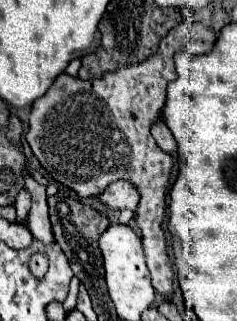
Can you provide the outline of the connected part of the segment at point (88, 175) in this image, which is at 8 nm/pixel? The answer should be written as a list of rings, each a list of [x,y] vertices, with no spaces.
[[[179,23],[163,37],[157,53],[137,65],[125,65],[105,73],[101,79],[81,81],[61,73],[49,91],[31,105],[31,125],[25,135],[33,155],[43,169],[79,197],[99,195],[115,179],[125,179],[139,191],[139,205],[133,215],[151,271],[153,287],[169,297],[173,291],[173,265],[167,257],[167,241],[161,229],[165,217],[165,193],[171,173],[171,155],[161,151],[149,127],[161,119],[167,83],[177,77],[173,55],[189,45],[205,53],[215,43],[217,33],[201,23]]]

